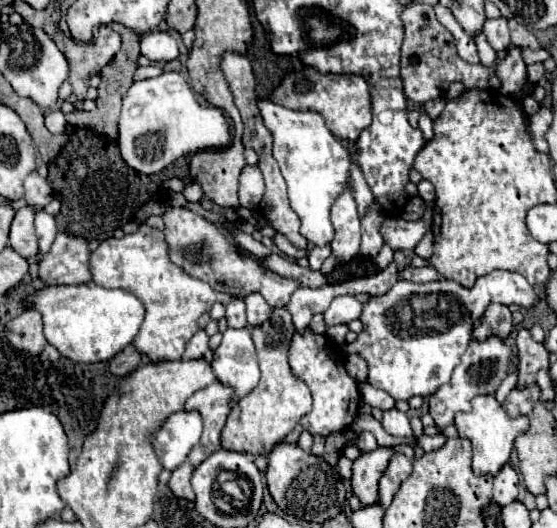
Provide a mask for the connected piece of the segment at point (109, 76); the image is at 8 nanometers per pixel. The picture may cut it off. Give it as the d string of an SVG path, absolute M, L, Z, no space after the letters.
M115 24L113 26L119 34L121 34L121 50L113 56L113 60L99 72L101 76L101 84L99 84L99 96L97 96L97 110L95 112L71 112L67 114L67 122L71 126L87 126L89 130L93 130L95 134L99 136L105 136L105 138L111 138L115 140L117 138L117 120L119 120L119 110L121 110L121 100L123 100L123 94L129 90L129 86L133 84L133 74L137 70L137 58L139 58L139 40L141 36L137 36L131 28L123 26L123 24Z

